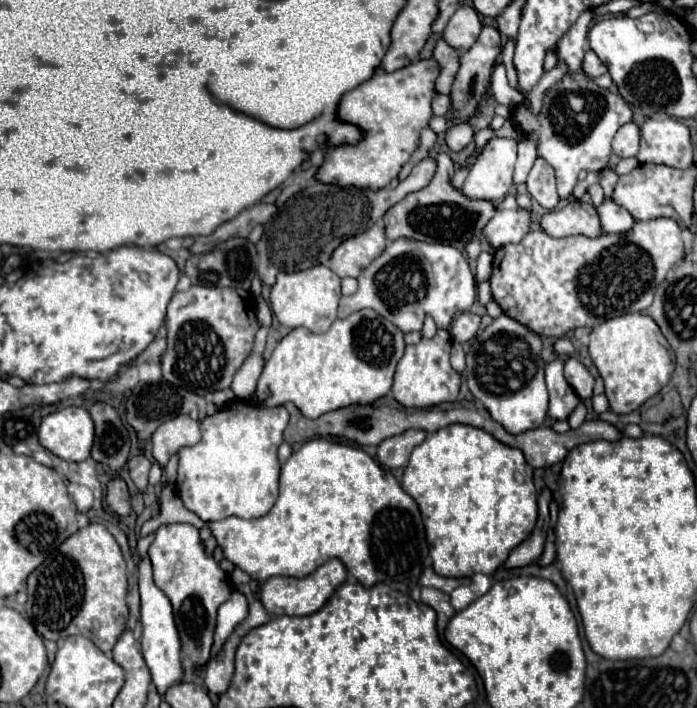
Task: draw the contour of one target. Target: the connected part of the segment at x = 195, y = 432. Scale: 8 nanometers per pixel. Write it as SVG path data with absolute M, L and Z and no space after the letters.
M175 416L163 422L151 436L153 458L161 468L167 466L169 458L183 446L197 444L201 440L199 422L191 416Z

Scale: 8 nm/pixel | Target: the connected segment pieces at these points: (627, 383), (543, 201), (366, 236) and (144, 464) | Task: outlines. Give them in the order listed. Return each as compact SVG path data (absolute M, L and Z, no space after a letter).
M635 312L611 318L595 328L589 338L589 356L603 378L609 408L617 414L629 414L637 410L669 382L675 370L669 344L651 316Z
M535 160L529 176L527 176L529 194L545 208L553 210L559 204L559 196L555 190L555 172L545 160Z
M377 222L367 232L347 238L343 244L339 244L329 260L329 268L341 278L345 276L357 278L359 272L367 268L367 264L371 264L371 260L375 260L375 256L383 252L385 244L387 238L383 222Z
M139 454L139 456L133 456L133 458L127 462L127 466L129 466L131 480L137 484L137 488L139 488L139 490L145 490L145 486L147 486L147 474L149 474L151 462L149 462L143 454Z

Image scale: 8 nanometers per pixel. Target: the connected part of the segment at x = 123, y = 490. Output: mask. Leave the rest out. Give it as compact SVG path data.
M115 478L115 480L109 484L107 504L111 506L111 510L115 510L115 512L121 514L121 516L127 516L127 514L129 514L129 510L131 510L129 492L127 492L127 484L125 484L121 478Z

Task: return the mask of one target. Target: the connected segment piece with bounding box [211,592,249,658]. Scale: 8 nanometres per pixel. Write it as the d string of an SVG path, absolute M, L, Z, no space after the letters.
M233 592L231 598L219 606L211 658L221 650L221 646L227 642L231 632L247 618L247 614L249 614L249 604L247 604L247 598L241 592Z

